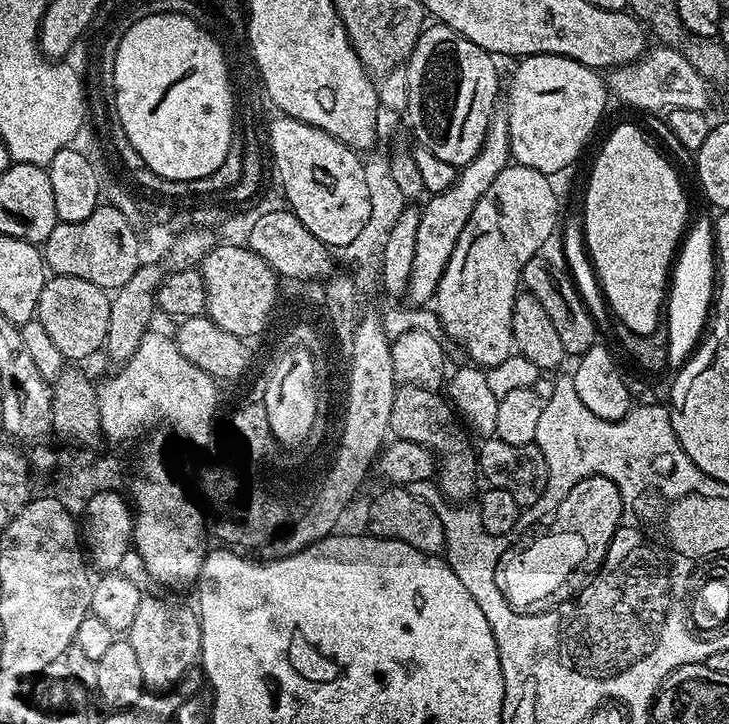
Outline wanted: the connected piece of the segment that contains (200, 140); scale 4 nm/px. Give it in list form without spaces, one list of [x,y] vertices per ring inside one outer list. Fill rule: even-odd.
[[[178,13],[150,14],[149,17],[134,22],[126,30],[126,34],[123,34],[122,40],[117,46],[117,54],[114,58],[113,89],[115,119],[120,120],[126,138],[132,149],[139,154],[140,163],[143,167],[149,168],[154,174],[158,174],[167,180],[190,180],[206,178],[206,174],[214,174],[214,170],[217,170],[218,166],[222,166],[223,159],[230,150],[234,119],[234,93],[232,81],[228,75],[227,62],[224,60],[221,41],[211,31],[205,29],[198,22]]]

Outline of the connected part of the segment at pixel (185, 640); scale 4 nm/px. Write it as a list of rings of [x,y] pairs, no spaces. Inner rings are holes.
[[[141,595],[138,614],[130,622],[126,638],[134,649],[142,669],[142,682],[149,692],[175,689],[187,672],[197,667],[202,646],[202,630],[197,609],[176,600],[163,600],[160,596]]]

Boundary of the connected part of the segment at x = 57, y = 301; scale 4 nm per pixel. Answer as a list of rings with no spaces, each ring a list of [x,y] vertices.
[[[49,275],[42,286],[42,295],[34,319],[42,322],[46,334],[58,346],[65,361],[80,362],[103,349],[106,330],[110,330],[111,295],[105,289],[86,282],[86,278]]]

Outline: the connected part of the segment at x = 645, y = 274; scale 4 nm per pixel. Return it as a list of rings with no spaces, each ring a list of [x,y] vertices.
[[[632,124],[618,125],[605,138],[604,145],[592,164],[588,189],[584,192],[582,221],[588,255],[603,288],[611,315],[619,323],[628,326],[634,334],[649,335],[662,324],[670,273],[689,220],[688,200],[684,197],[680,176],[672,169],[671,162],[644,137],[642,129],[635,128]]]

